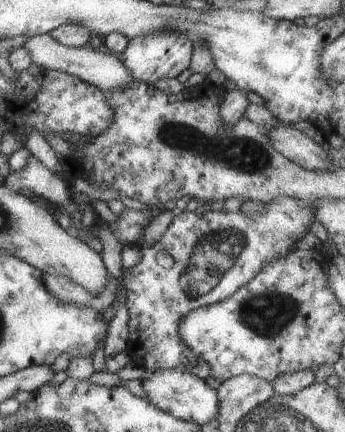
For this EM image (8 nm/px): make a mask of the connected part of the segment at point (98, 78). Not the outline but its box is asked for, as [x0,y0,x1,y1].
[23,34,134,91]

